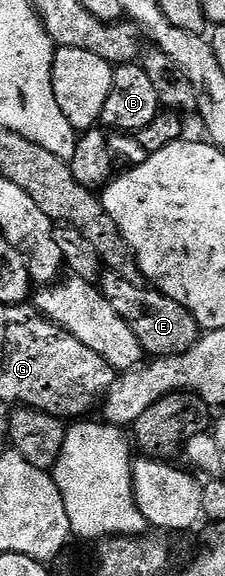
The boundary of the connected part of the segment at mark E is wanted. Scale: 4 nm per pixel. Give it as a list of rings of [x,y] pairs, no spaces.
[[[108,274],[103,277],[102,291],[110,306],[114,306],[114,310],[118,310],[122,318],[126,318],[130,330],[138,334],[138,340],[142,342],[145,353],[153,357],[181,356],[183,352],[191,352],[202,335],[202,329],[190,314],[190,310],[178,306],[178,302],[166,298],[151,286],[131,284]]]

